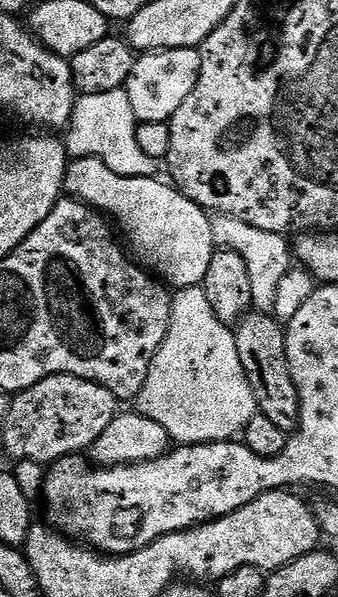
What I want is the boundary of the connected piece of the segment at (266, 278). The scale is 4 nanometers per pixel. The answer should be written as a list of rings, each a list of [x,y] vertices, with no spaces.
[[[217,215],[212,220],[212,233],[221,249],[242,254],[242,258],[246,258],[252,289],[252,307],[257,312],[271,314],[278,285],[294,266],[294,252],[289,241],[278,234],[270,234],[270,230],[258,230],[258,226],[250,226],[247,222],[238,222],[238,218],[222,215]]]

